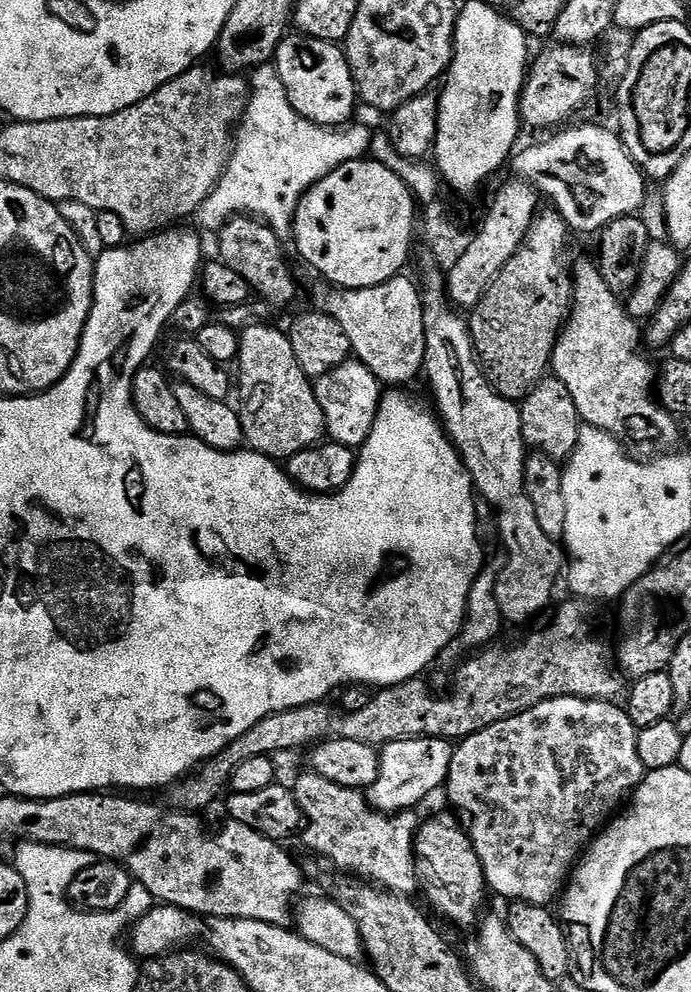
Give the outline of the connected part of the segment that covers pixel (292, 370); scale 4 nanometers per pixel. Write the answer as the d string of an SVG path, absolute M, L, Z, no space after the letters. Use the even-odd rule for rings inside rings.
M271 323L252 324L239 333L240 354L240 425L244 431L247 447L254 452L261 452L269 460L287 462L291 456L307 448L315 448L325 439L324 415L322 406L316 397L316 389L310 383L310 377L298 366L294 358L294 346L290 346L287 331L279 332L271 328Z

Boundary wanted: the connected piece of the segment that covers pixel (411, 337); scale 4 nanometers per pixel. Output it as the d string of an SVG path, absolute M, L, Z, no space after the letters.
M406 274L395 276L374 287L339 289L321 284L314 292L315 309L337 321L346 334L353 355L383 385L398 386L419 377L424 364L420 349L422 294Z

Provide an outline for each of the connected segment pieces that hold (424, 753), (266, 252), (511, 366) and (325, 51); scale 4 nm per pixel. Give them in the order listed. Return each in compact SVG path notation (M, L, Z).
M439 738L419 740L395 740L386 746L387 758L381 759L378 776L366 790L366 799L378 812L400 814L420 804L436 787L448 778L448 763L452 760L453 749Z
M246 215L233 216L224 223L218 232L220 237L219 263L230 266L234 274L242 274L249 289L256 292L263 303L273 310L286 308L296 300L296 280L292 277L292 268L284 257L281 237L267 224Z
M544 210L537 211L536 216L532 220L530 230L524 235L524 241L518 246L518 250L510 258L494 279L490 282L488 289L484 292L484 297L479 300L476 307L471 309L470 315L467 317L466 323L468 326L468 333L472 335L472 350L476 353L476 361L480 364L480 371L484 373L485 379L488 380L488 385L497 393L497 395L513 402L523 401L524 397L540 383L541 380L545 379L546 373L549 371L552 362L552 351L556 345L556 338L559 335L562 327L562 321L566 316L566 304L560 301L560 284L556 279L560 276L560 255L564 252L564 243L567 242L570 237L570 231L567 226L567 222L560 217L559 213L555 210Z
M303 34L289 35L276 48L274 67L286 90L290 106L299 116L323 128L344 126L351 121L348 119L358 105L356 84L352 81L348 60L335 43L314 40Z

